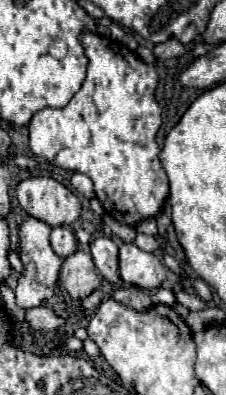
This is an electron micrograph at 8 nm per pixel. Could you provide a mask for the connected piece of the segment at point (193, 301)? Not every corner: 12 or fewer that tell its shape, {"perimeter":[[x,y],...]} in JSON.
{"perimeter":[[176,294],[176,300],[188,310],[204,310],[208,304],[198,296]]}

